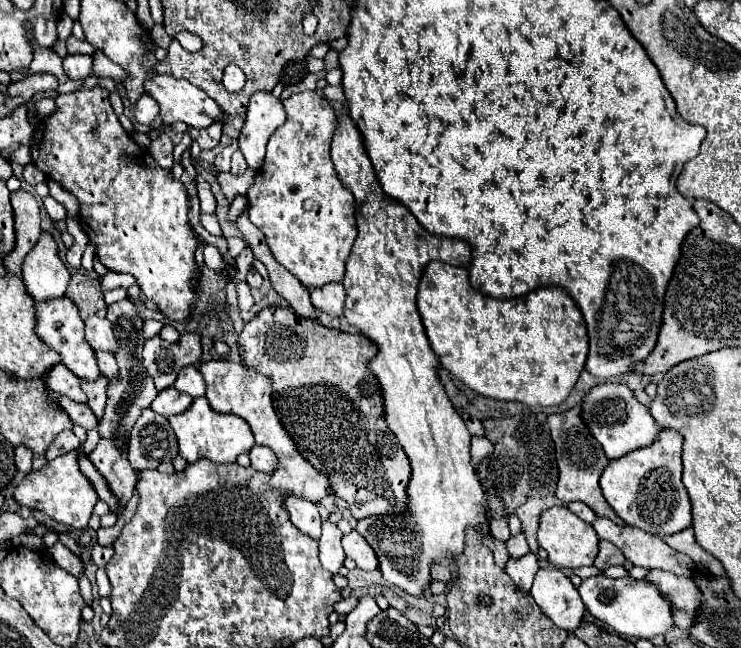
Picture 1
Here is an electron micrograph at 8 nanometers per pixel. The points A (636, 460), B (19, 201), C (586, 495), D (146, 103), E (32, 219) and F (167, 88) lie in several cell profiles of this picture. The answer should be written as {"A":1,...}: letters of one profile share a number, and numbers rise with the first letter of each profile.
{"A":1,"B":2,"C":3,"D":4,"E":2,"F":5}

